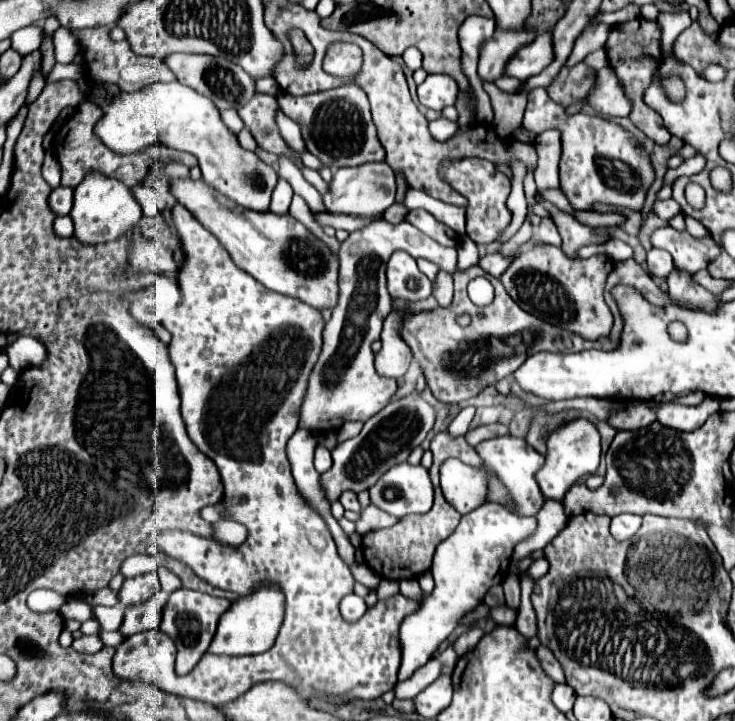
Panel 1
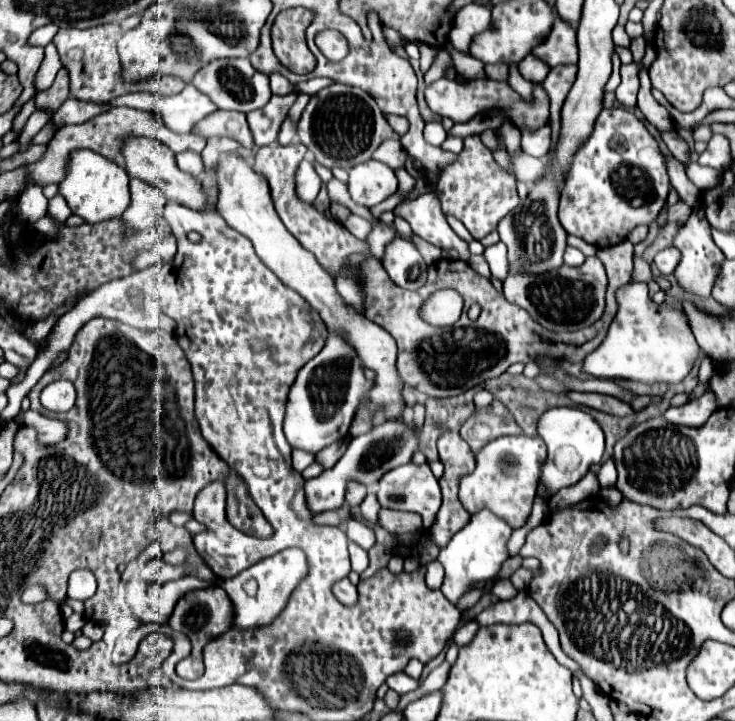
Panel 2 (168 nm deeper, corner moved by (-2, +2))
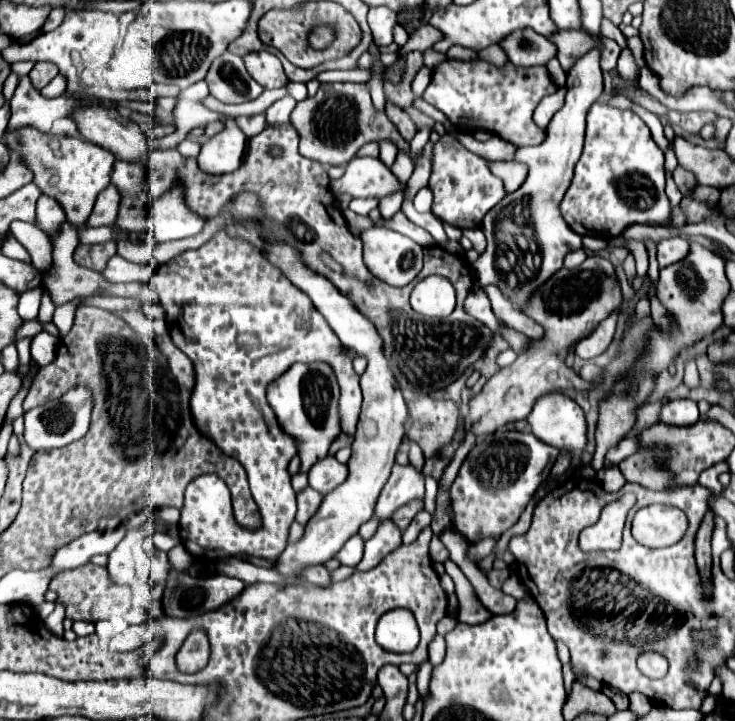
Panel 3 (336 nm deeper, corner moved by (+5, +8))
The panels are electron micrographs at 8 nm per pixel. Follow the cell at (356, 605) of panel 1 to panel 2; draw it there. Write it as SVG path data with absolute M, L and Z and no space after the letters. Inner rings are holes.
M341 579L337 585L333 585L333 593L343 605L355 605L357 601L357 587L349 579Z

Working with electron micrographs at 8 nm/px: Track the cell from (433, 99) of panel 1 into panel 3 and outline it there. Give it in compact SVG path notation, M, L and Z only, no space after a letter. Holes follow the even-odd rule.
M446 59L434 67L432 81L422 97L440 109L450 119L450 123L464 133L484 129L496 133L516 147L526 147L540 145L544 141L546 129L542 131L534 123L532 113L540 99L552 95L554 91L558 91L558 87L550 81L546 67L516 67L512 63L496 67L482 59L470 63Z

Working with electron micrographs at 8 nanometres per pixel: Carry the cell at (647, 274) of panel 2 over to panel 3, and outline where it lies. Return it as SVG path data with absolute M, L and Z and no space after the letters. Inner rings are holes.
M614 313L612 317L604 319L602 325L592 333L588 335L586 339L582 339L578 345L576 345L576 355L582 357L582 359L592 359L592 357L598 357L600 353L604 353L614 337L614 329L616 329L616 317L618 313Z

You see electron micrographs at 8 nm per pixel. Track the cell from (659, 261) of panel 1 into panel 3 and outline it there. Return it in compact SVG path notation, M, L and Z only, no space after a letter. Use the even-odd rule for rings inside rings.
M674 237L674 239L664 239L658 243L658 263L660 267L668 267L680 259L684 259L688 255L688 241L682 237Z

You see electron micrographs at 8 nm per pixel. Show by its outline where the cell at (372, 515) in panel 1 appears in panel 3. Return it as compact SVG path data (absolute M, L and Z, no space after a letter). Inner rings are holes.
M410 501L408 505L400 507L400 509L392 515L392 521L396 521L396 525L400 525L400 529L404 531L420 509L424 509L424 501Z

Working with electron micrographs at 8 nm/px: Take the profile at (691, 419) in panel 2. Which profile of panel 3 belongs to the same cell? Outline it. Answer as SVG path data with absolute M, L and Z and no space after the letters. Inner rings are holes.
M672 399L662 409L662 423L666 425L694 425L698 421L698 405L692 399Z

